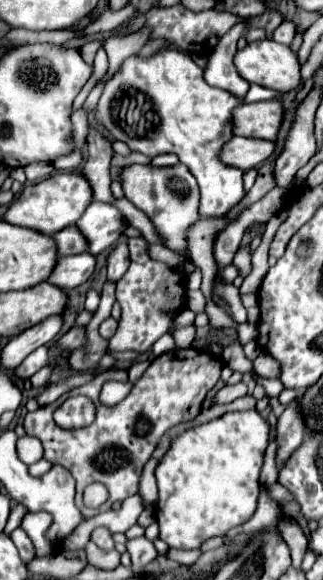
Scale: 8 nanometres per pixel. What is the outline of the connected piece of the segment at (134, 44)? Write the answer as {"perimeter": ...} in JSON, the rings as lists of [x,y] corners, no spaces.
{"perimeter":[[[142,31],[142,33],[138,33],[138,35],[124,37],[124,39],[120,39],[120,37],[118,37],[118,39],[108,39],[108,41],[104,43],[104,49],[106,49],[106,53],[108,53],[108,73],[98,83],[110,79],[114,75],[114,71],[124,63],[124,59],[128,59],[128,57],[134,55],[134,53],[138,53],[138,51],[142,49],[146,37],[148,37],[148,35],[144,35],[144,31]]]}

